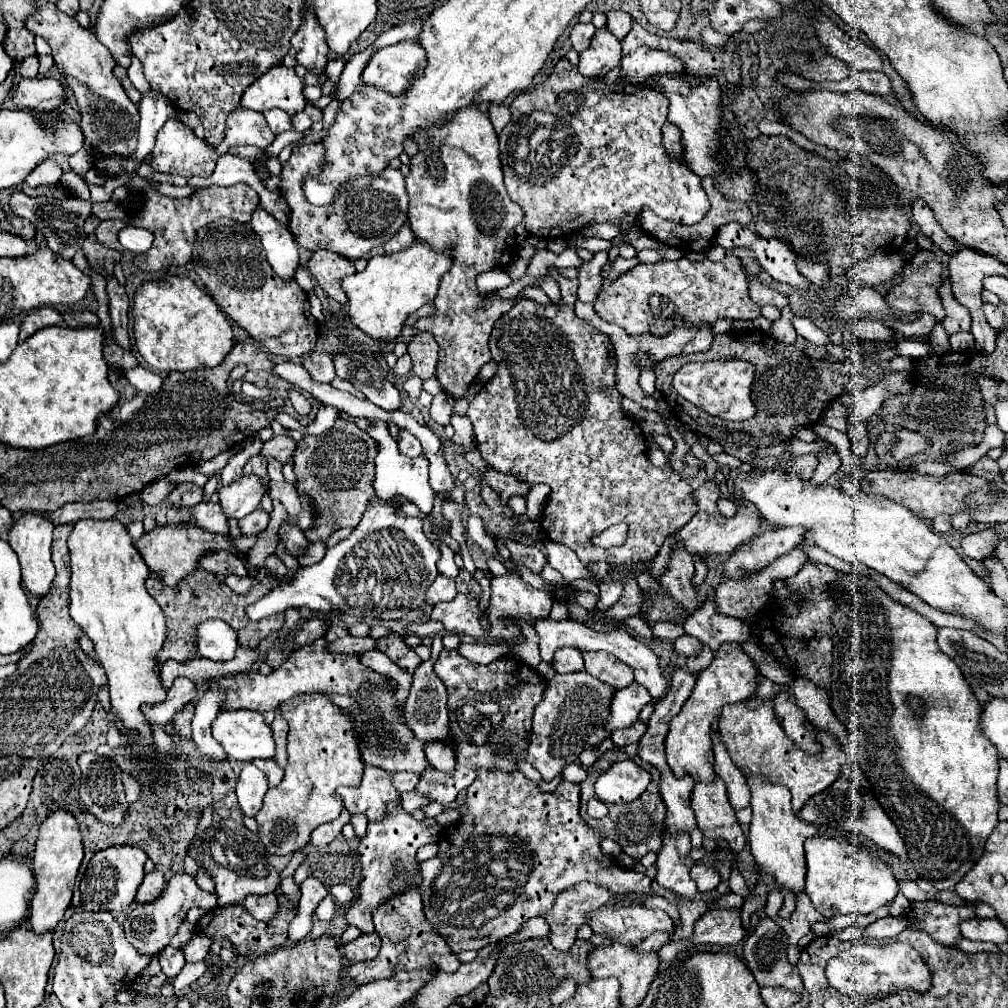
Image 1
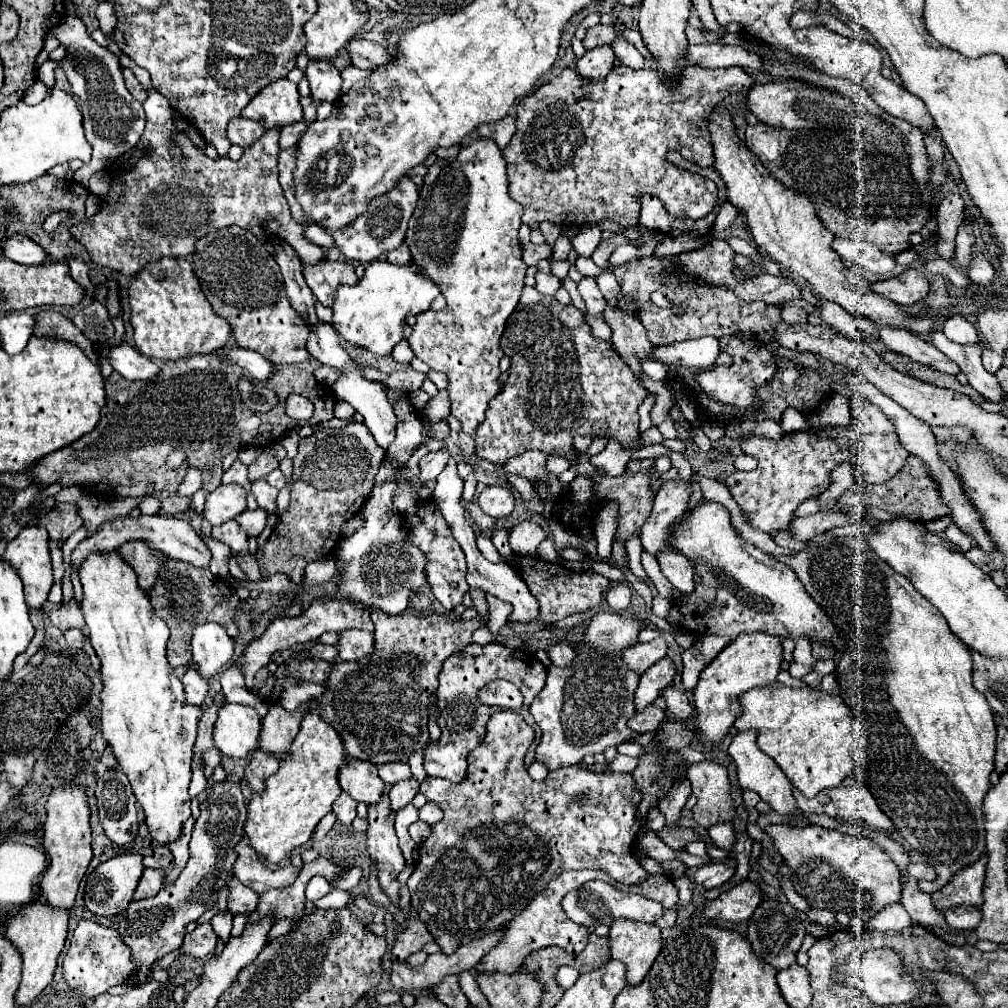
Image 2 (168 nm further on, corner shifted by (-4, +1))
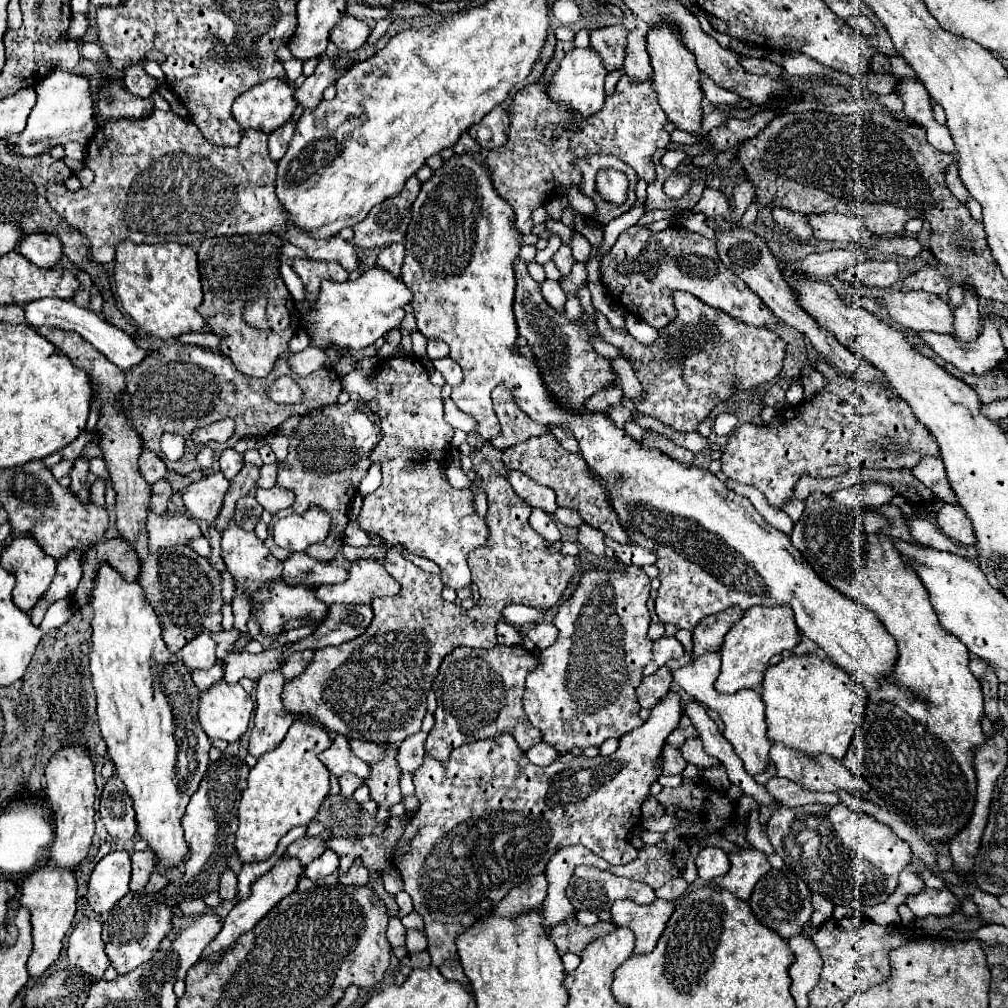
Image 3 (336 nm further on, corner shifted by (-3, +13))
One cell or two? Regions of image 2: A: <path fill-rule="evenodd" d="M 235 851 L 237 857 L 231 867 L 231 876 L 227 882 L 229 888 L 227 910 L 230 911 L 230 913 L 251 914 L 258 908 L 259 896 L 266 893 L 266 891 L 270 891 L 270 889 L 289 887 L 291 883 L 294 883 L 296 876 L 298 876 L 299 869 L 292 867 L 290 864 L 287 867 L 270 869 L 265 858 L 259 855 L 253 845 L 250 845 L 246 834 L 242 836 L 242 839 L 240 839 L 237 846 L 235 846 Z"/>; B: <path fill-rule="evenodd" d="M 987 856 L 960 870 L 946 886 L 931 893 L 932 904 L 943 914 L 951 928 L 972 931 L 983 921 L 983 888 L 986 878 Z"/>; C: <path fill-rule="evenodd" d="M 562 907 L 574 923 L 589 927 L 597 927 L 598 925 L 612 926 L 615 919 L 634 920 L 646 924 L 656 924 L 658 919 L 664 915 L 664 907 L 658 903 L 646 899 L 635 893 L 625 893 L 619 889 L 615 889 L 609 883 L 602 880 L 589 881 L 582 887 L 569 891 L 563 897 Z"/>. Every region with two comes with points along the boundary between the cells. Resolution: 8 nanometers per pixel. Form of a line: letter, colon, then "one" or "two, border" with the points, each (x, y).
A: two, border (230, 878), (234, 877), (239, 882), (248, 886), (258, 896)
B: two, border (980, 908), (971, 905), (961, 905), (949, 908), (943, 914)
C: one

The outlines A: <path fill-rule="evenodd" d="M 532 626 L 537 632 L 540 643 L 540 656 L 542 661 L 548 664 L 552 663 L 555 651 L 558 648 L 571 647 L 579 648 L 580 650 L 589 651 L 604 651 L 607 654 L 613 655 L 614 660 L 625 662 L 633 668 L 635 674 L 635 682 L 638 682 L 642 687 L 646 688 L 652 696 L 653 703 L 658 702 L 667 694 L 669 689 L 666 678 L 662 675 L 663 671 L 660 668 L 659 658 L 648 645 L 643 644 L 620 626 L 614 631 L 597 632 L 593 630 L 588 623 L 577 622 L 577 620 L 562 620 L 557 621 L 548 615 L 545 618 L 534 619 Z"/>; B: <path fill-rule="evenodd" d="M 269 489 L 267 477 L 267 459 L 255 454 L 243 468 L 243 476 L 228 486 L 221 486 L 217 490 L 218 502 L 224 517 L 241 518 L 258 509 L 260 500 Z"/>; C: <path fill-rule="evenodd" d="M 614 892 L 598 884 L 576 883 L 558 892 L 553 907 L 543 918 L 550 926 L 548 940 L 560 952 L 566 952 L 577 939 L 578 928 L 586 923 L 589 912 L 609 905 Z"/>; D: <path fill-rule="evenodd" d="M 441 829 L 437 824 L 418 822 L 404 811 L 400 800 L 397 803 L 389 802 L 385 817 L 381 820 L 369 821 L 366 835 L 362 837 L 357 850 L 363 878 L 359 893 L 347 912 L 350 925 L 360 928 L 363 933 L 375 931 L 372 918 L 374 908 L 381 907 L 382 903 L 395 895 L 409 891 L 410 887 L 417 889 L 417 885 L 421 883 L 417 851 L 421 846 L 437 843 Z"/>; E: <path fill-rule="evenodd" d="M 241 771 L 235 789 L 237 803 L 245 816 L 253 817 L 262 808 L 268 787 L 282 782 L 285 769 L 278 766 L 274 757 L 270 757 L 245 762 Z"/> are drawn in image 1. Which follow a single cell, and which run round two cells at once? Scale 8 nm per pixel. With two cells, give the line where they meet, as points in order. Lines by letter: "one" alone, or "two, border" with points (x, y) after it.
A: one
B: two, border (243, 475), (255, 475), (267, 489)
C: one
D: one
E: two, border (253, 761), (266, 777), (269, 786)

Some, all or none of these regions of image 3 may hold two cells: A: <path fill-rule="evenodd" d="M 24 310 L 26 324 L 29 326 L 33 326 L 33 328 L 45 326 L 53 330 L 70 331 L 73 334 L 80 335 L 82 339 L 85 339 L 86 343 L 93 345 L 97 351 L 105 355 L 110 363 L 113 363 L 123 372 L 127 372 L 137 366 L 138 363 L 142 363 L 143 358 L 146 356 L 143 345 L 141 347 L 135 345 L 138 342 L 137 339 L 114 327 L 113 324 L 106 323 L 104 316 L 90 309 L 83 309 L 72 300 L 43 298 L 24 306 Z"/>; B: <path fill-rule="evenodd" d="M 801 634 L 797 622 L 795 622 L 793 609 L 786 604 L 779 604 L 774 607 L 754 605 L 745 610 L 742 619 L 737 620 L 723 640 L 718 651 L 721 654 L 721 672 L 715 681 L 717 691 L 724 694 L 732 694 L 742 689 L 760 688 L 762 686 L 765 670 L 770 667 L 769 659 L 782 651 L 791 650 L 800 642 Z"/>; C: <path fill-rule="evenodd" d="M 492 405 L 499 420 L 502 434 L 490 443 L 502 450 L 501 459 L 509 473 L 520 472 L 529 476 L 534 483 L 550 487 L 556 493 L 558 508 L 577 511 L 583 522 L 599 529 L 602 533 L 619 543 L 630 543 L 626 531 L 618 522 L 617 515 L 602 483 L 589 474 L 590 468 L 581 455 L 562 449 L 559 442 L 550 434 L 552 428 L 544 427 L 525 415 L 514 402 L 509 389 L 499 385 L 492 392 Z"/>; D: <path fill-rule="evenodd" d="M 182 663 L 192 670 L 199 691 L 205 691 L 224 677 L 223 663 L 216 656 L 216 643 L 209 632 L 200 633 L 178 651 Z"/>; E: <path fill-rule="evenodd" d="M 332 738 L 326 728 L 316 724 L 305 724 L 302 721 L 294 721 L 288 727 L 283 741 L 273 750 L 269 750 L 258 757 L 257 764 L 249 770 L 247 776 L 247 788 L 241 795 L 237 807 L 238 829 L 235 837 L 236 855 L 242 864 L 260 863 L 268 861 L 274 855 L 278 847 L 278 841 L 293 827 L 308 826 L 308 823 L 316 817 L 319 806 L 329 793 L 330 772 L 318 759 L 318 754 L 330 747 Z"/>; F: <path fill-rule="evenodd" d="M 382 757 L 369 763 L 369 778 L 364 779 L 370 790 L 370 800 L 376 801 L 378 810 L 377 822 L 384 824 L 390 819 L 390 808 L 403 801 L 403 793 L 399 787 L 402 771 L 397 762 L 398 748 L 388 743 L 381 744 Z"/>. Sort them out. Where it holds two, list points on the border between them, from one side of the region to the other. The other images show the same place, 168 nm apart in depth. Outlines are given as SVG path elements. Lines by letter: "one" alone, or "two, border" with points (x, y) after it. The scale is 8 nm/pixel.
A: one
B: one
C: two, border (549, 433), (526, 438), (522, 442), (502, 450)
D: two, border (217, 657), (208, 669), (192, 670)
E: one
F: one

